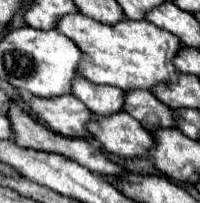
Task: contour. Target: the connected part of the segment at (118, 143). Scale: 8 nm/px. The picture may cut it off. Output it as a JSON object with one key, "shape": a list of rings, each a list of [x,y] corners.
{"shape":[[[125,111],[107,117],[95,117],[91,123],[87,123],[87,131],[107,153],[119,157],[147,155],[149,147],[153,145],[153,135]]]}

